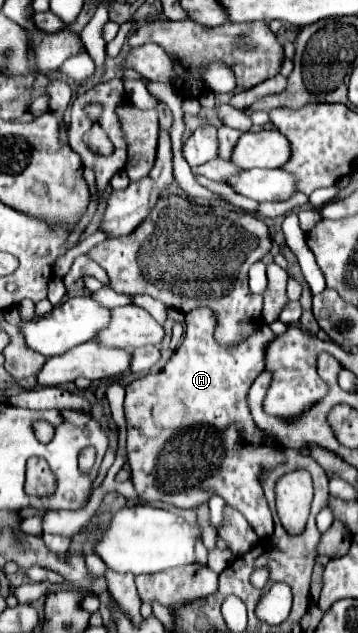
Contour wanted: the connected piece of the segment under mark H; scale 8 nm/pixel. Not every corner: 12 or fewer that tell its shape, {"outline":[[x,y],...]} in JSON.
{"outline":[[186,313],[160,373],[126,387],[142,501],[212,495],[260,539],[260,475],[284,465],[246,397],[276,335],[214,337]]}

